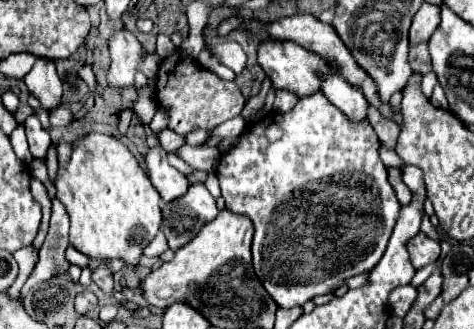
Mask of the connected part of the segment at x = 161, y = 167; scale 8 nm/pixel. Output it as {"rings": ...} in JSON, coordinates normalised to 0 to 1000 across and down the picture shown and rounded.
{"rings":[[[329,441],[312,459],[308,502],[312,502],[312,520],[316,520],[321,562],[329,568],[329,581],[338,587],[338,599],[350,617],[384,599],[397,581],[401,556],[397,556],[392,532],[384,532],[376,514],[367,514],[354,495],[350,459],[338,441]]]}

